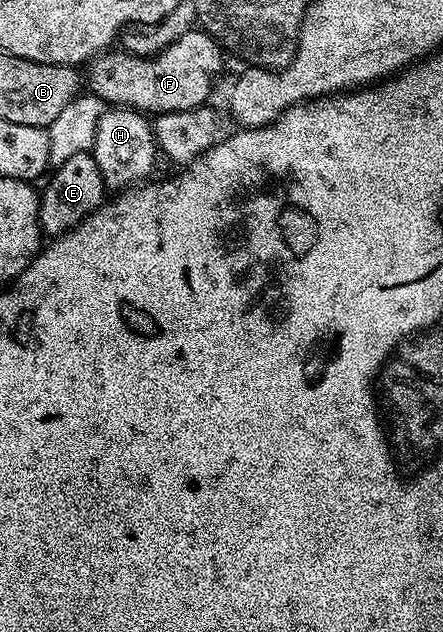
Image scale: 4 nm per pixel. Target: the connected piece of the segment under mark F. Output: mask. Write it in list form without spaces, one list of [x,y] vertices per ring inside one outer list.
[[[204,30],[184,33],[180,41],[172,41],[159,55],[131,55],[125,49],[110,49],[89,64],[89,94],[100,97],[108,105],[132,107],[143,113],[164,111],[197,111],[210,95],[214,78],[222,71],[223,48]]]

